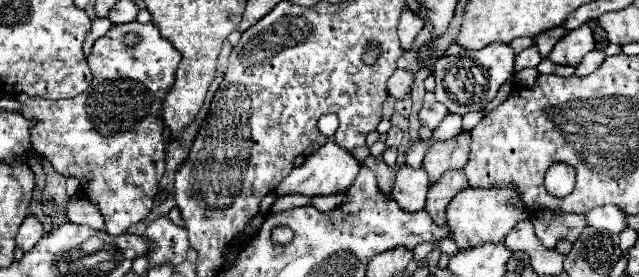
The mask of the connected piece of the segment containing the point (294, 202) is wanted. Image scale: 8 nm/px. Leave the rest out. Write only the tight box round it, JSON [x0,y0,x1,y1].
[271,196,311,212]

